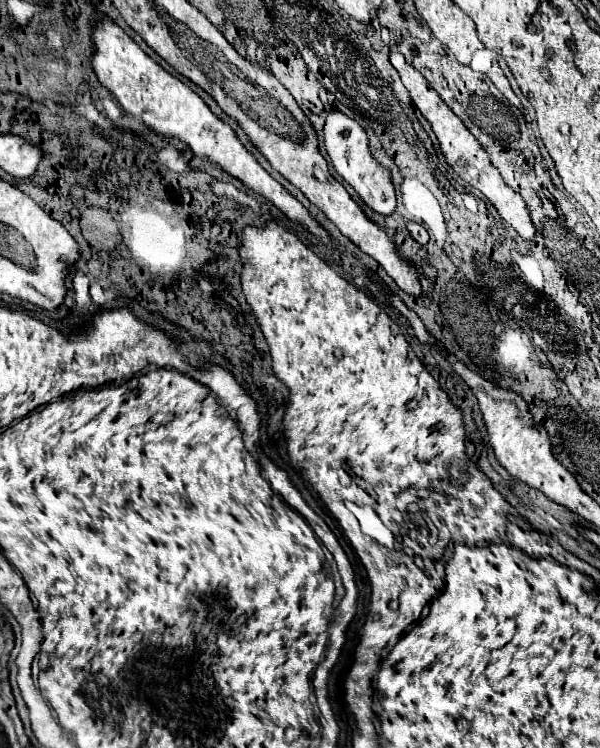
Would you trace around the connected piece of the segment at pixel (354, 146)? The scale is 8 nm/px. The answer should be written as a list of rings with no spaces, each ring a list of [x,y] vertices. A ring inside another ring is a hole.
[[[333,111],[327,115],[325,121],[325,129],[323,129],[323,137],[325,137],[325,147],[327,147],[327,155],[335,167],[335,171],[345,179],[361,197],[361,201],[371,207],[375,213],[379,213],[379,207],[395,207],[395,191],[393,191],[393,183],[391,183],[391,173],[389,169],[381,167],[369,153],[369,141],[365,131],[359,127],[357,121],[353,121],[351,117],[347,117],[341,111]]]

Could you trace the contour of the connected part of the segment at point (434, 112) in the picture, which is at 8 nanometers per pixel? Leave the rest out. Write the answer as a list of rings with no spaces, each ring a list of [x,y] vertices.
[[[391,51],[391,57],[389,57],[389,59],[391,59],[391,65],[397,69],[397,73],[399,73],[403,85],[407,87],[407,91],[409,91],[409,95],[411,95],[415,107],[417,107],[417,109],[423,113],[423,117],[431,123],[431,129],[433,129],[433,133],[435,133],[437,139],[439,139],[441,151],[443,151],[447,163],[455,169],[455,173],[457,173],[463,181],[467,181],[469,185],[473,185],[477,191],[481,191],[481,193],[495,205],[495,209],[499,211],[499,215],[519,233],[521,239],[533,239],[535,227],[533,227],[533,223],[531,223],[531,219],[529,219],[529,215],[527,215],[527,207],[525,207],[523,199],[521,199],[513,189],[509,189],[509,187],[505,185],[505,181],[503,181],[503,177],[499,175],[499,171],[491,165],[489,155],[483,151],[483,147],[479,145],[479,141],[469,133],[469,129],[463,125],[463,121],[461,121],[459,117],[455,117],[455,113],[441,101],[441,97],[437,95],[437,91],[431,89],[431,85],[427,83],[427,79],[425,79],[413,65],[409,65],[409,63],[405,61],[405,57],[403,57],[399,51]]]

